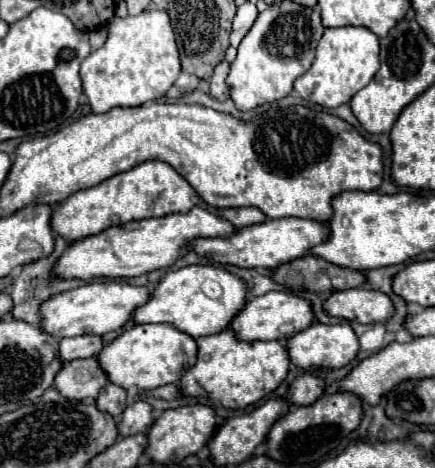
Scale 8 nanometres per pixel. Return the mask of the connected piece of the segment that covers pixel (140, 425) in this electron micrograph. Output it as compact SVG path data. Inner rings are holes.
M139 400L125 408L121 420L117 422L117 432L121 438L127 438L127 436L133 436L139 432L147 432L149 426L153 424L153 420L155 420L153 408L147 402Z

